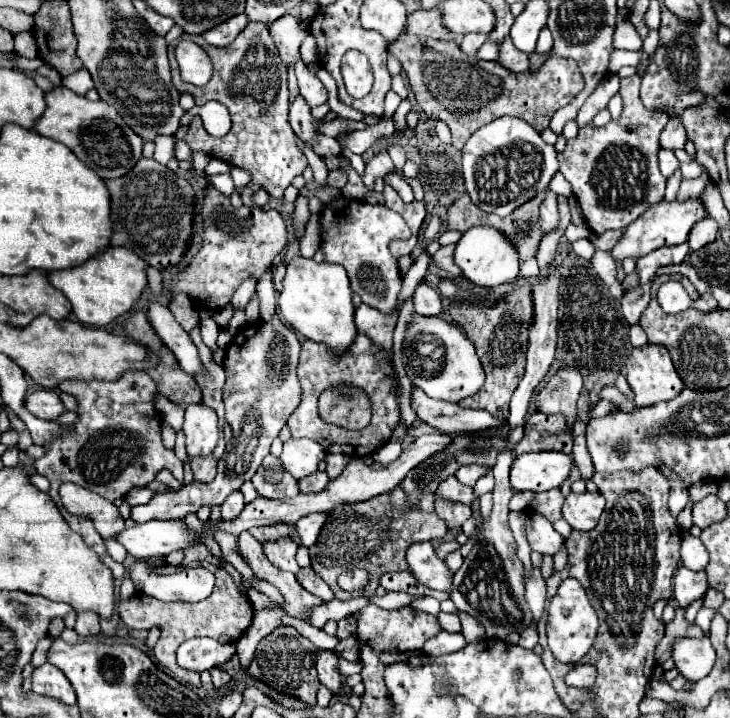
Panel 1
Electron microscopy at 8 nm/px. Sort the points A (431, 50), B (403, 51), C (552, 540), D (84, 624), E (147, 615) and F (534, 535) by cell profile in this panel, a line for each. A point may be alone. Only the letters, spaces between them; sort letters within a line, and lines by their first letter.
A B
C F
D
E

